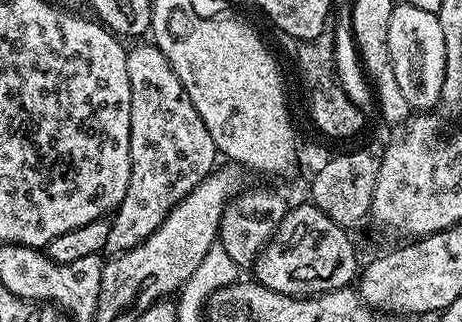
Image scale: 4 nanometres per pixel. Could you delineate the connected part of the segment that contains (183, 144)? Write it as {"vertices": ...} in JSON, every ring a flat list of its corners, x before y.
{"vertices":[[146,44,128,51,127,80,131,80,131,180,127,196,123,196,109,222,104,249,109,256,147,240,167,215,213,173,213,161,219,158,207,124,195,112,179,76,157,46]]}

